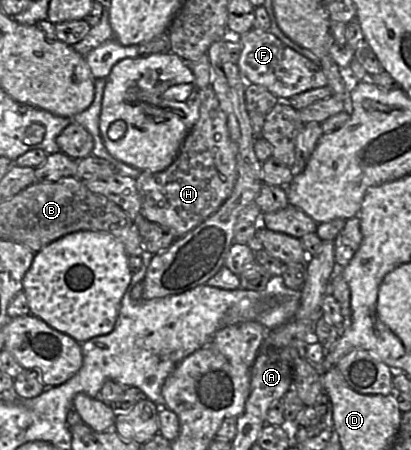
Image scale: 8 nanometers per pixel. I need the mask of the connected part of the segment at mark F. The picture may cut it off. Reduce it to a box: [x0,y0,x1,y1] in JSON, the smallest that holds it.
[237,28,328,101]

